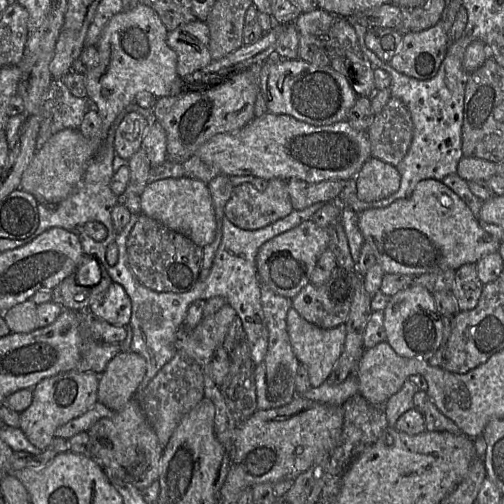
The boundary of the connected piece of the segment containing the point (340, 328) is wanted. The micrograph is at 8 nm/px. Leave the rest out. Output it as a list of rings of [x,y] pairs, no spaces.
[[[291,307],[287,314],[287,331],[295,356],[300,364],[308,369],[312,387],[318,387],[327,381],[344,348],[346,325],[340,324],[334,328],[321,328],[306,321]]]

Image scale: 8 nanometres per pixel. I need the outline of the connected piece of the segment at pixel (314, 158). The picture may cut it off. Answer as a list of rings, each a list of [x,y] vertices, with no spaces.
[[[266,113],[233,133],[211,137],[196,151],[205,163],[229,177],[251,175],[255,178],[303,180],[318,183],[327,180],[354,179],[371,157],[367,131],[354,129],[347,120],[315,126],[286,114]]]

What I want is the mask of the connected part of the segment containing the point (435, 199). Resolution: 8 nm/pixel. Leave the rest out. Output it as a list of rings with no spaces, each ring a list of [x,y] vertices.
[[[424,179],[417,183],[411,195],[407,198],[398,199],[390,205],[382,208],[371,208],[358,213],[358,228],[363,236],[364,242],[368,243],[374,252],[376,262],[379,263],[384,273],[391,274],[408,274],[421,275],[427,273],[436,273],[448,269],[457,270],[460,266],[468,263],[476,263],[485,255],[496,252],[501,244],[501,241],[495,236],[483,230],[479,224],[478,219],[473,215],[467,204],[447,185],[441,180]]]

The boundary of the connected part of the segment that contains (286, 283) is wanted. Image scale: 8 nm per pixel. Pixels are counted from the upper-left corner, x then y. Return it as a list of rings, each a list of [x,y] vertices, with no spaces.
[[[312,219],[265,242],[256,255],[256,270],[261,283],[285,298],[293,299],[309,282],[319,256],[328,249],[329,233]]]

